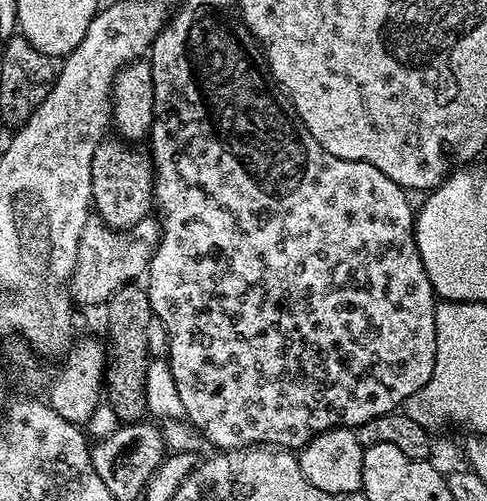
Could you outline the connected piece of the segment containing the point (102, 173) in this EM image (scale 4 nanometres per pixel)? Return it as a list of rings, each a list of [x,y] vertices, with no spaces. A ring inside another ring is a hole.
[[[109,139],[101,140],[100,144],[96,146],[96,150],[94,151],[94,159],[92,160],[92,204],[94,206],[95,216],[107,224],[109,228],[115,231],[128,230],[131,229],[132,226],[136,225],[140,220],[147,218],[150,213],[148,208],[153,208],[154,194],[152,192],[152,182],[154,180],[154,170],[152,168],[152,158],[147,152],[139,153],[139,151],[136,150],[136,147],[125,147],[119,140],[116,140],[117,142],[108,140]]]

